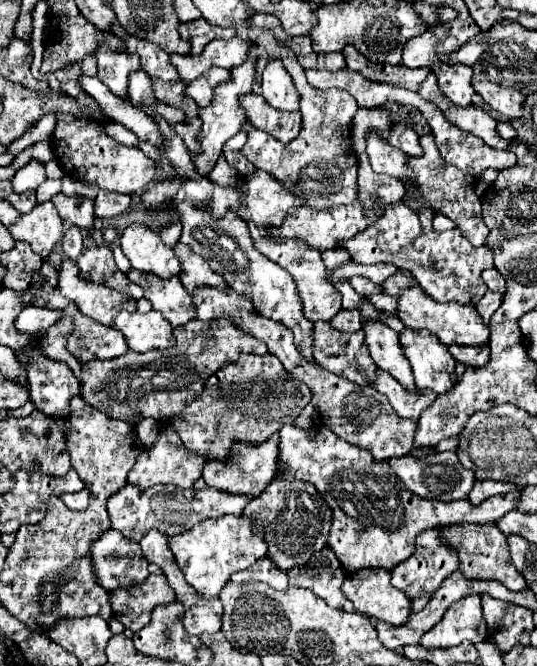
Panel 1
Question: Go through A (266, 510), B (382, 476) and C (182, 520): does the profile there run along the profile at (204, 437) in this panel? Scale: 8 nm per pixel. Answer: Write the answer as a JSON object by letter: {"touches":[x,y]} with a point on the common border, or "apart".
{"A":"apart","B":{"touches":[283,425]},"C":"apart"}

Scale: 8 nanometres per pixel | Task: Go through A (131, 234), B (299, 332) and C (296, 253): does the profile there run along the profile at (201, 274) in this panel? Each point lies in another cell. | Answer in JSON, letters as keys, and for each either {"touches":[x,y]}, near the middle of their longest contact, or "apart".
{"A":{"touches":[178,260]},"B":{"touches":[205,262]},"C":"apart"}

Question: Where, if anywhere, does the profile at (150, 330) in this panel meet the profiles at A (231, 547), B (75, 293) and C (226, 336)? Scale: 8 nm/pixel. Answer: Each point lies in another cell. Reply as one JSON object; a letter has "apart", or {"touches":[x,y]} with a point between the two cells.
{"A":"apart","B":{"touches":[120,312]},"C":{"touches":[168,348]}}

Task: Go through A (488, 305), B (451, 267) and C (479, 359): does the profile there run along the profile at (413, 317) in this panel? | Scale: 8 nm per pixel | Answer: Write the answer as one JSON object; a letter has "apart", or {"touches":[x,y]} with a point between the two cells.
{"A":{"touches":[479,315]},"B":{"touches":[429,294]},"C":{"touches":[468,345]}}

